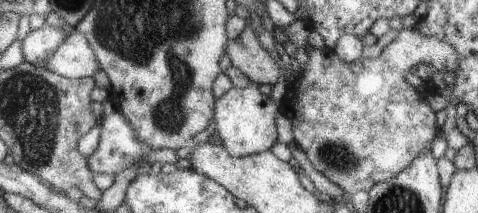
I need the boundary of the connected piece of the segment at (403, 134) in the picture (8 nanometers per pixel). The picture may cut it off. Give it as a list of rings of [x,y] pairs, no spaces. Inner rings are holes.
[[[415,26],[401,29],[396,37],[382,50],[369,52],[352,63],[345,62],[343,58],[339,58],[339,56],[335,54],[334,49],[327,48],[326,46],[321,50],[316,50],[307,45],[305,50],[308,55],[307,70],[302,72],[302,75],[289,86],[288,94],[285,94],[280,104],[281,113],[286,113],[287,118],[293,122],[293,136],[295,137],[295,142],[297,142],[299,148],[306,153],[314,169],[321,172],[323,176],[340,188],[346,197],[357,194],[357,192],[361,192],[361,190],[369,192],[371,188],[375,187],[377,184],[395,178],[395,176],[401,174],[409,164],[413,164],[413,160],[415,160],[417,156],[421,156],[425,150],[429,150],[429,148],[433,146],[435,138],[437,138],[439,132],[441,132],[441,127],[439,128],[439,122],[437,122],[437,114],[435,114],[435,110],[424,101],[424,91],[415,88],[413,84],[409,84],[407,72],[409,72],[413,66],[418,67],[419,64],[423,64],[423,62],[427,62],[428,65],[440,72],[453,72],[456,68],[459,68],[459,64],[461,64],[461,54],[455,50],[455,46],[447,44],[445,40],[441,40],[441,38],[437,38],[437,36],[425,36],[425,34],[421,34]]]

